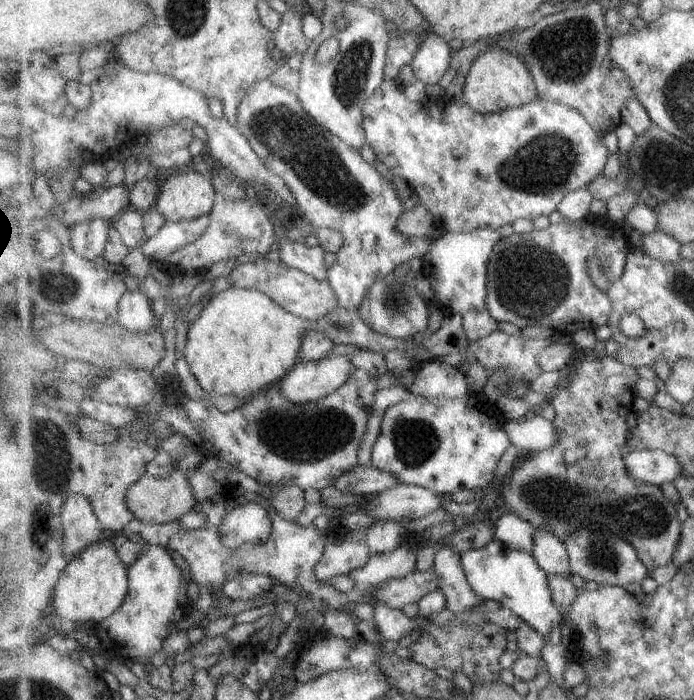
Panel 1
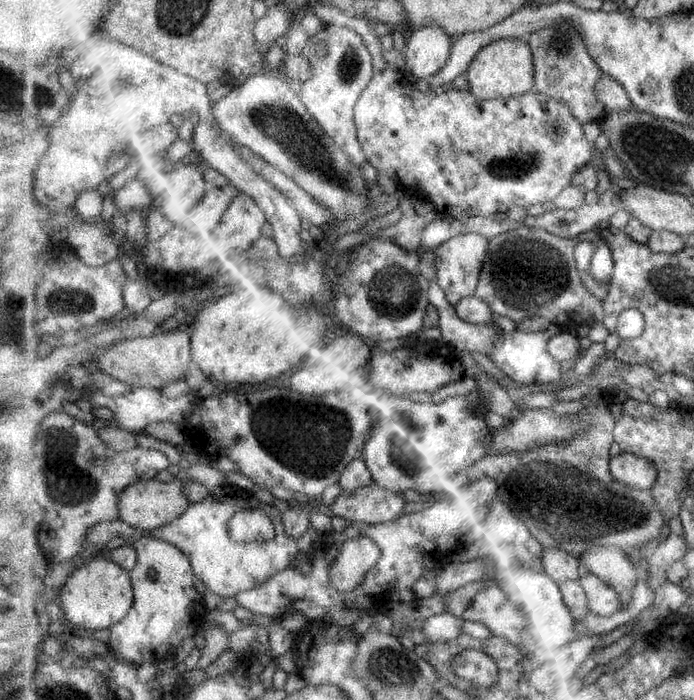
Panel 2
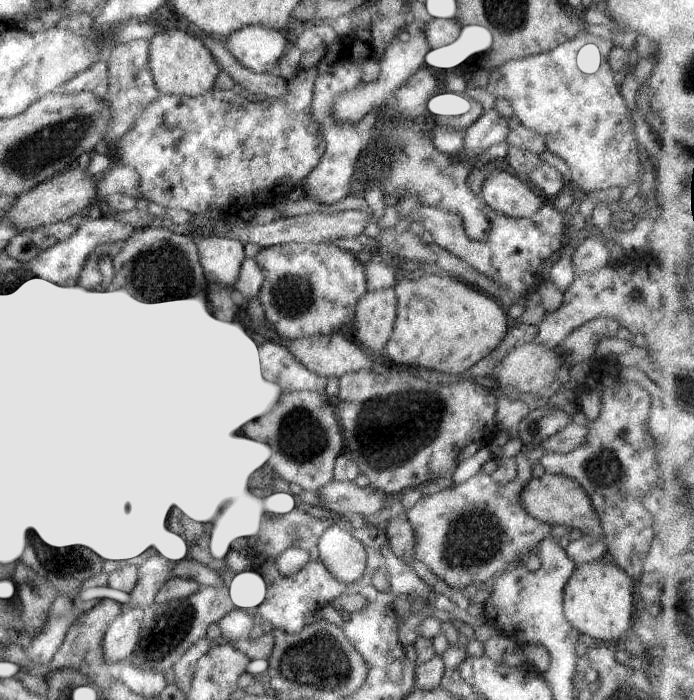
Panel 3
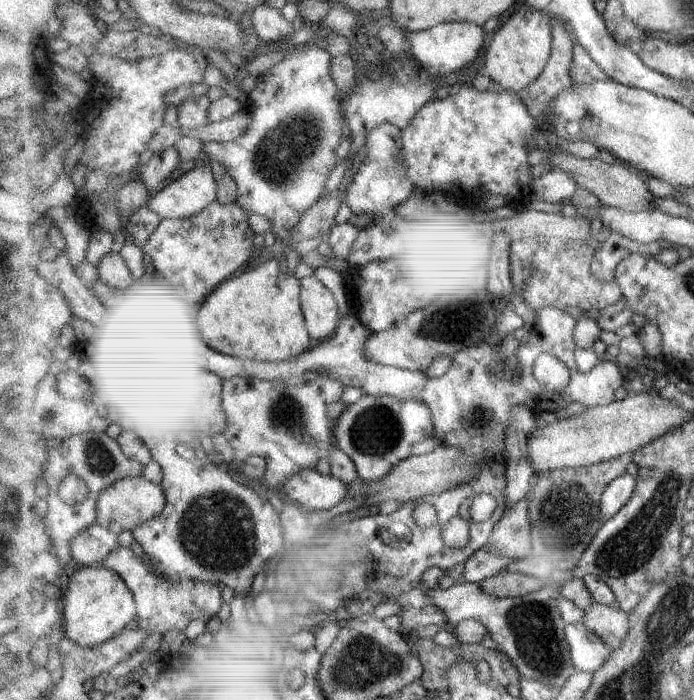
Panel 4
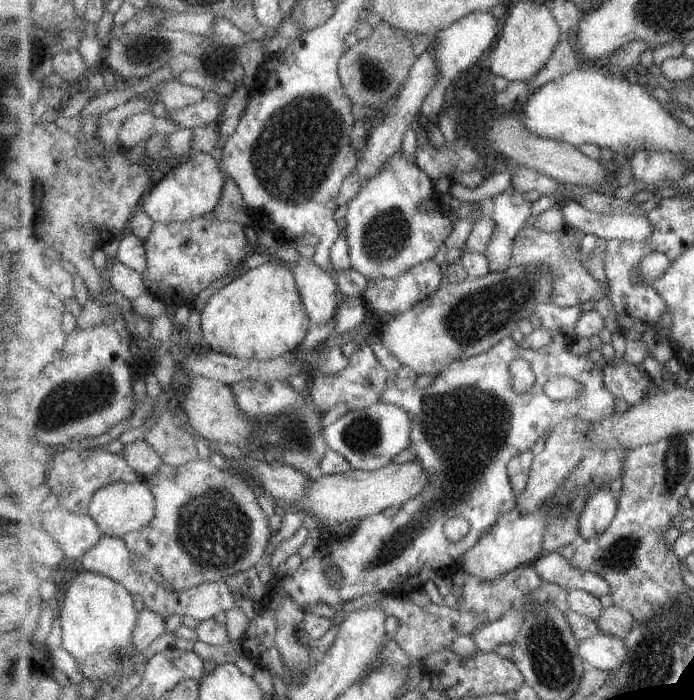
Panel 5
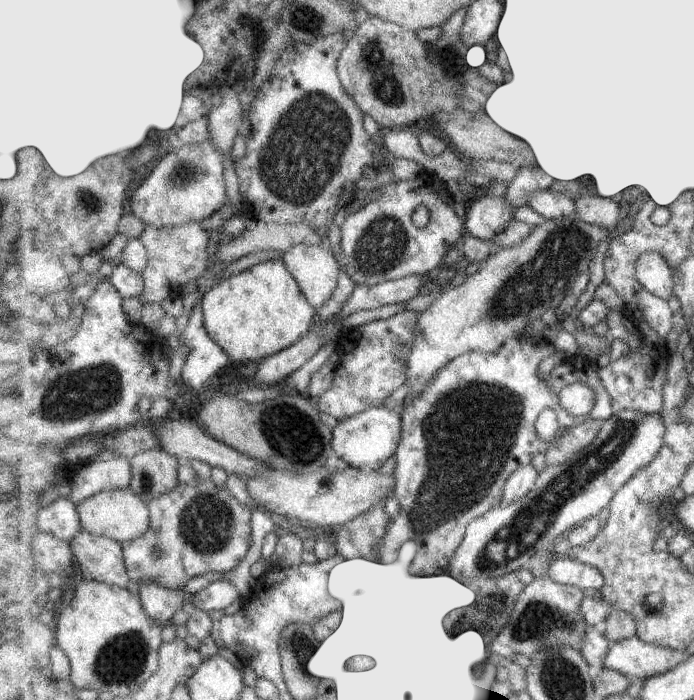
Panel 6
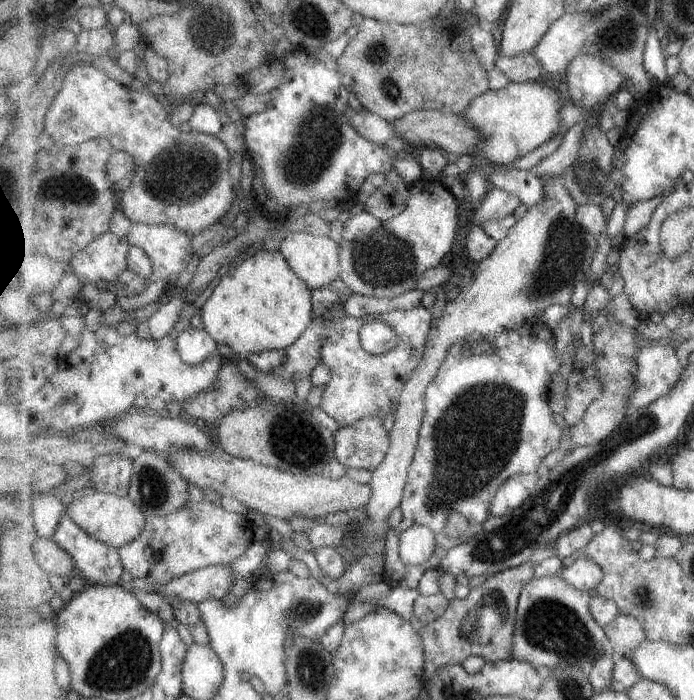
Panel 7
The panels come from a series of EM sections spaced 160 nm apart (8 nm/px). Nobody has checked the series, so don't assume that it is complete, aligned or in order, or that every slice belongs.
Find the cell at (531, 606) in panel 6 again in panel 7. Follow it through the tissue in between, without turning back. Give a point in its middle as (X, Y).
(556, 628)

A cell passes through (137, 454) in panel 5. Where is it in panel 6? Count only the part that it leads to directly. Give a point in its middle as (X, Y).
(155, 472)

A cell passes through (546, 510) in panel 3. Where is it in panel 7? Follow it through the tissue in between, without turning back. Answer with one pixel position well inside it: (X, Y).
(117, 521)

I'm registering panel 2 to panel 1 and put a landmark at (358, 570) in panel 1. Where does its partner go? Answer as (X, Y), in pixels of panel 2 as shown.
(362, 575)

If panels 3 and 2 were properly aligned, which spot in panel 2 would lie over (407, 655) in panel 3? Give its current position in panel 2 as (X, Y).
(290, 660)

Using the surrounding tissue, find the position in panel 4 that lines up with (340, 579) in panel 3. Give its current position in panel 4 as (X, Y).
(353, 579)

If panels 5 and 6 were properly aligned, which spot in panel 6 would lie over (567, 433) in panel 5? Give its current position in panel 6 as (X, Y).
(567, 433)

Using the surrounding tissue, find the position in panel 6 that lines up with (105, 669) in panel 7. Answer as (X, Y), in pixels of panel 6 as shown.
(105, 669)

